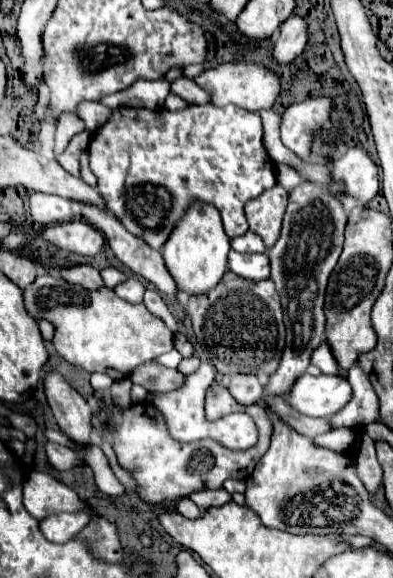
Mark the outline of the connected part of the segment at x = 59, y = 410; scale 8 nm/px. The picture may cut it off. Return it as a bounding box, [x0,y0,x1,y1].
[45,371,91,445]

